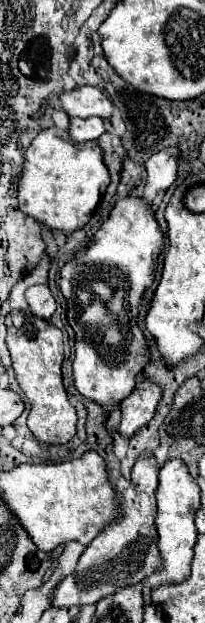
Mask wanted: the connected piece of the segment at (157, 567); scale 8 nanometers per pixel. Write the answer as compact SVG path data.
M149 451L141 453L133 471L131 471L131 485L123 491L123 519L113 523L103 535L97 535L81 553L77 569L67 575L55 589L53 605L57 607L83 607L95 605L107 595L113 595L129 585L145 581L149 575L161 571L161 555L159 555L159 537L155 531L155 517L157 517L157 503L155 503L155 489L157 489L157 475L161 465L157 457Z

